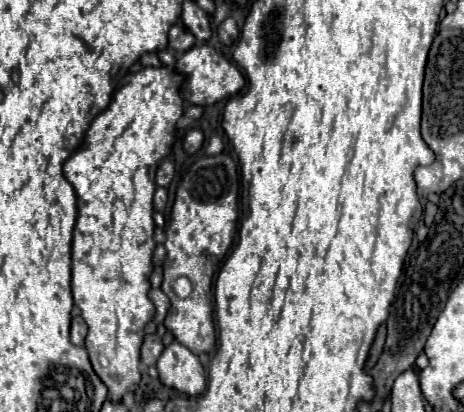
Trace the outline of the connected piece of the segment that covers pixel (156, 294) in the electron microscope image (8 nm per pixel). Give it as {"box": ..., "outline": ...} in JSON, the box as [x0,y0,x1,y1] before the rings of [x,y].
{"box":[150,288,170,322],"outline":[[[152,288],[150,290],[150,300],[154,302],[154,306],[156,306],[156,314],[154,314],[154,322],[162,322],[164,318],[166,318],[166,312],[168,312],[168,304],[170,304],[170,300],[168,300],[168,296],[160,290],[160,288]]]}

